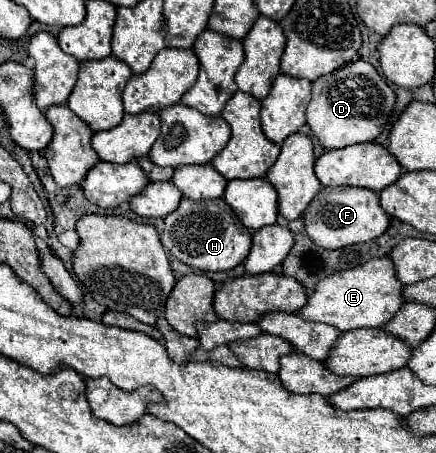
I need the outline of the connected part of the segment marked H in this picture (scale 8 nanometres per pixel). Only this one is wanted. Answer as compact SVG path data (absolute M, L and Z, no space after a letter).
M181 198L177 210L165 216L165 230L161 244L181 262L199 268L203 272L231 270L241 264L251 250L251 232L241 220L229 212L223 212L215 200L189 200Z

